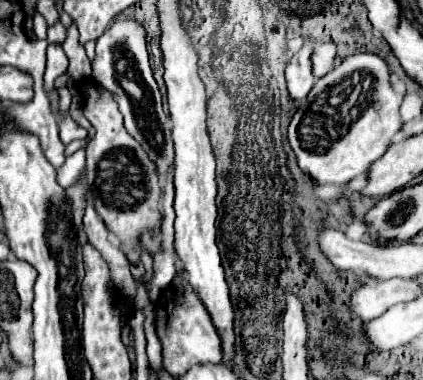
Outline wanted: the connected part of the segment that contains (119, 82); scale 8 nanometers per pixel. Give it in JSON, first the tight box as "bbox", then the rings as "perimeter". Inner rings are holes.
{"bbox":[91,17,175,181],"perimeter":[[[117,17],[111,23],[111,27],[107,27],[105,33],[97,39],[95,59],[91,61],[91,75],[97,83],[101,83],[105,89],[113,93],[119,111],[125,119],[125,129],[133,135],[135,141],[141,143],[147,155],[155,161],[157,173],[163,181],[169,165],[173,163],[175,149],[171,141],[171,119],[165,115],[161,107],[161,93],[149,67],[145,35],[145,27],[139,21]]]}

